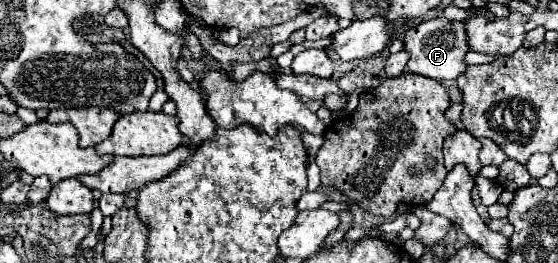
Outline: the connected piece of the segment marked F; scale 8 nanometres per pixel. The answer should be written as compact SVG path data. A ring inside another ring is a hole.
M447 19L421 21L419 25L405 31L403 45L405 51L409 53L409 63L407 63L409 73L437 81L449 81L449 79L457 79L459 73L465 71L467 67L463 55L469 51L469 47L465 41L465 29L461 21L447 21Z

